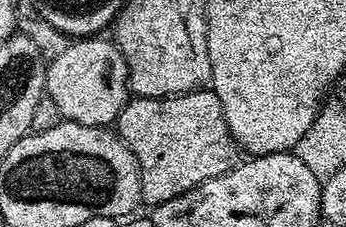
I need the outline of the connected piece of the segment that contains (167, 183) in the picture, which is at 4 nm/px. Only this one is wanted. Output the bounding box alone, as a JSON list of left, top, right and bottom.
[114,89,238,208]

